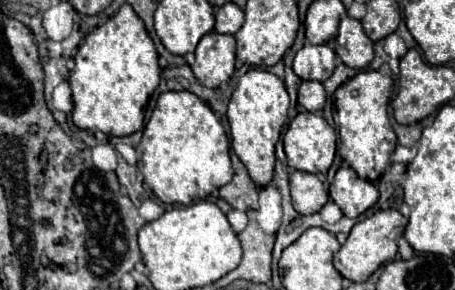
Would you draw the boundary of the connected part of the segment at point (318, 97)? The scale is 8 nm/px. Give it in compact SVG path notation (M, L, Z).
M315 80L301 82L301 86L299 86L299 104L309 112L319 114L323 110L323 104L325 104L323 84L315 82Z

